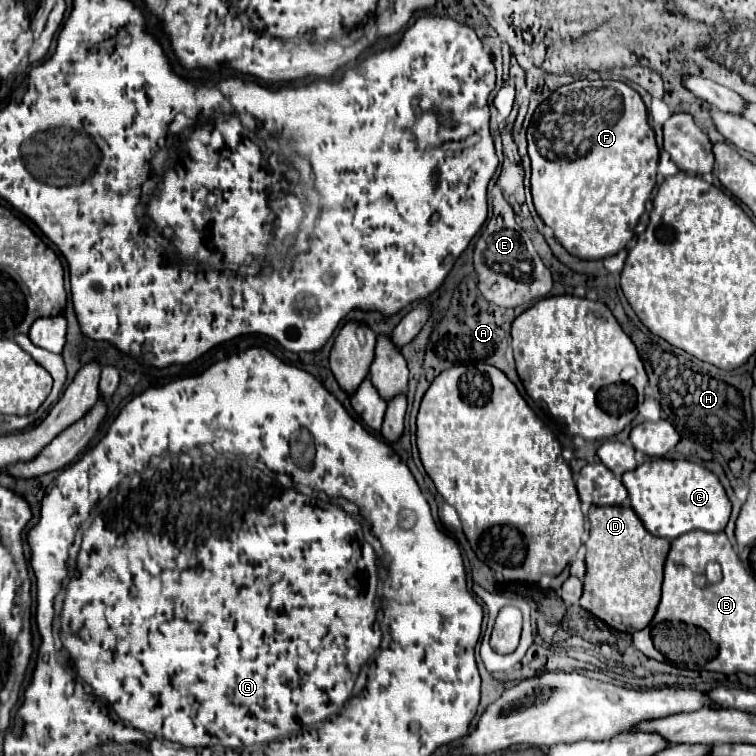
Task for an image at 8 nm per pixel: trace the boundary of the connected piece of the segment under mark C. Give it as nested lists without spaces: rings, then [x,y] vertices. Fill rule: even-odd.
[[[648,458],[636,470],[626,472],[622,482],[628,488],[634,512],[642,520],[644,528],[654,536],[674,540],[692,530],[724,532],[730,520],[732,502],[728,500],[724,486],[714,472],[696,462]],[[642,482],[648,486],[642,486]]]

